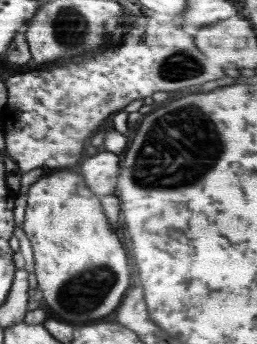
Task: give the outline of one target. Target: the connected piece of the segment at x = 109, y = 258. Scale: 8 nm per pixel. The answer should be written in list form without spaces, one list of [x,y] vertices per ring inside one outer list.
[[[66,170],[53,174],[44,174],[30,185],[27,193],[27,209],[22,228],[25,229],[25,233],[27,233],[27,237],[29,237],[29,241],[33,247],[34,272],[36,273],[36,279],[38,281],[37,289],[40,292],[40,298],[53,309],[53,313],[57,313],[57,315],[61,317],[61,321],[69,321],[69,323],[79,323],[81,319],[83,319],[83,321],[97,321],[97,319],[101,319],[101,317],[105,317],[105,315],[109,315],[109,313],[115,313],[113,309],[119,307],[122,299],[127,294],[129,281],[131,281],[131,279],[129,279],[129,269],[127,269],[129,263],[127,263],[127,255],[125,255],[125,251],[123,251],[123,247],[121,247],[121,241],[117,239],[117,235],[113,233],[111,227],[113,227],[113,225],[109,225],[107,217],[103,215],[103,207],[101,207],[101,203],[99,203],[99,197],[95,197],[95,195],[87,189],[85,179],[83,179],[81,174],[75,172],[71,173],[71,171]]]

